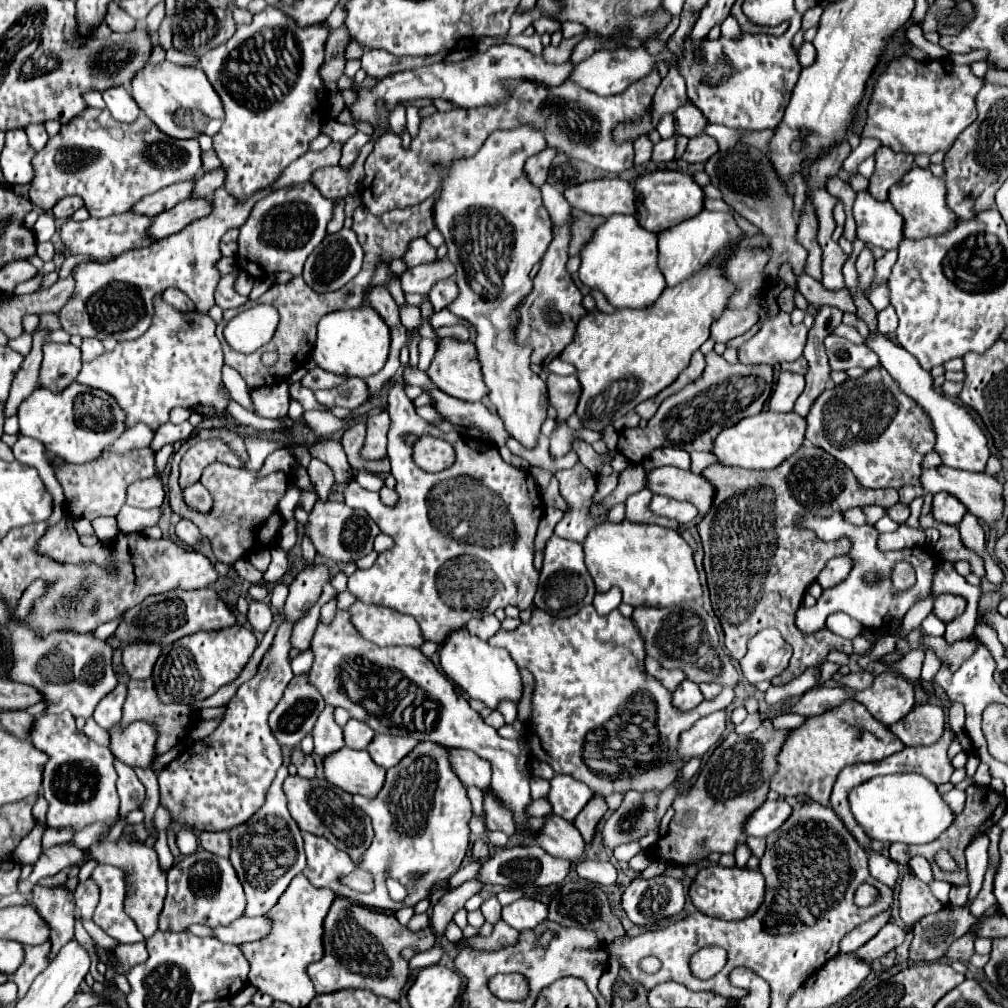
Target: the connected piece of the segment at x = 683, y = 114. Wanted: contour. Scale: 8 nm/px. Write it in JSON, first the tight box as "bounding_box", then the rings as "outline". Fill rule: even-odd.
{"bounding_box":[674,102,706,138],"outline":[[[690,102],[686,106],[680,106],[674,112],[674,120],[676,120],[676,134],[686,136],[686,138],[698,136],[706,126],[704,114]]]}

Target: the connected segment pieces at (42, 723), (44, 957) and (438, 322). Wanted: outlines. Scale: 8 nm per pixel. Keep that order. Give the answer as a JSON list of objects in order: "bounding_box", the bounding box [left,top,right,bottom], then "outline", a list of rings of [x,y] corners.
[{"bounding_box":[30,714,118,830],"outline":[[[72,714],[36,716],[30,728],[30,740],[38,750],[48,754],[42,774],[42,792],[48,800],[48,826],[72,826],[80,830],[96,820],[112,824],[118,818],[118,774],[112,764],[112,752],[78,732]]]},{"bounding_box":[12,942,50,998],"outline":[[[50,942],[38,944],[38,946],[24,946],[24,962],[14,972],[12,980],[18,984],[18,998],[26,994],[34,978],[48,966],[48,954],[50,954]]]},{"bounding_box":[430,310,462,330],"outline":[[[440,310],[440,312],[434,312],[432,318],[430,318],[430,326],[436,330],[436,328],[442,328],[442,326],[452,326],[452,324],[462,324],[460,318],[454,318],[454,314],[450,314],[448,310]]]}]

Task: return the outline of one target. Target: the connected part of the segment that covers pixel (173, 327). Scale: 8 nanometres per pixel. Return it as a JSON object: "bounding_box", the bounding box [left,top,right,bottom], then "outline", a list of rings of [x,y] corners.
{"bounding_box":[78,296,230,430],"outline":[[[162,296],[154,298],[152,324],[136,340],[122,340],[112,352],[102,354],[94,362],[84,362],[78,382],[90,388],[110,392],[126,410],[126,422],[146,422],[154,430],[168,422],[170,410],[176,406],[226,410],[230,398],[224,396],[222,368],[224,357],[221,343],[215,334],[216,323],[206,312],[180,312]]]}

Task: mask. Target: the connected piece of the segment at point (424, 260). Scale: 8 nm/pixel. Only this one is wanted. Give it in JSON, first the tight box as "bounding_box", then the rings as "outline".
{"bounding_box":[404,238,436,268],"outline":[[[418,238],[410,244],[404,260],[408,268],[418,266],[418,264],[432,264],[436,260],[436,250],[424,238]]]}

